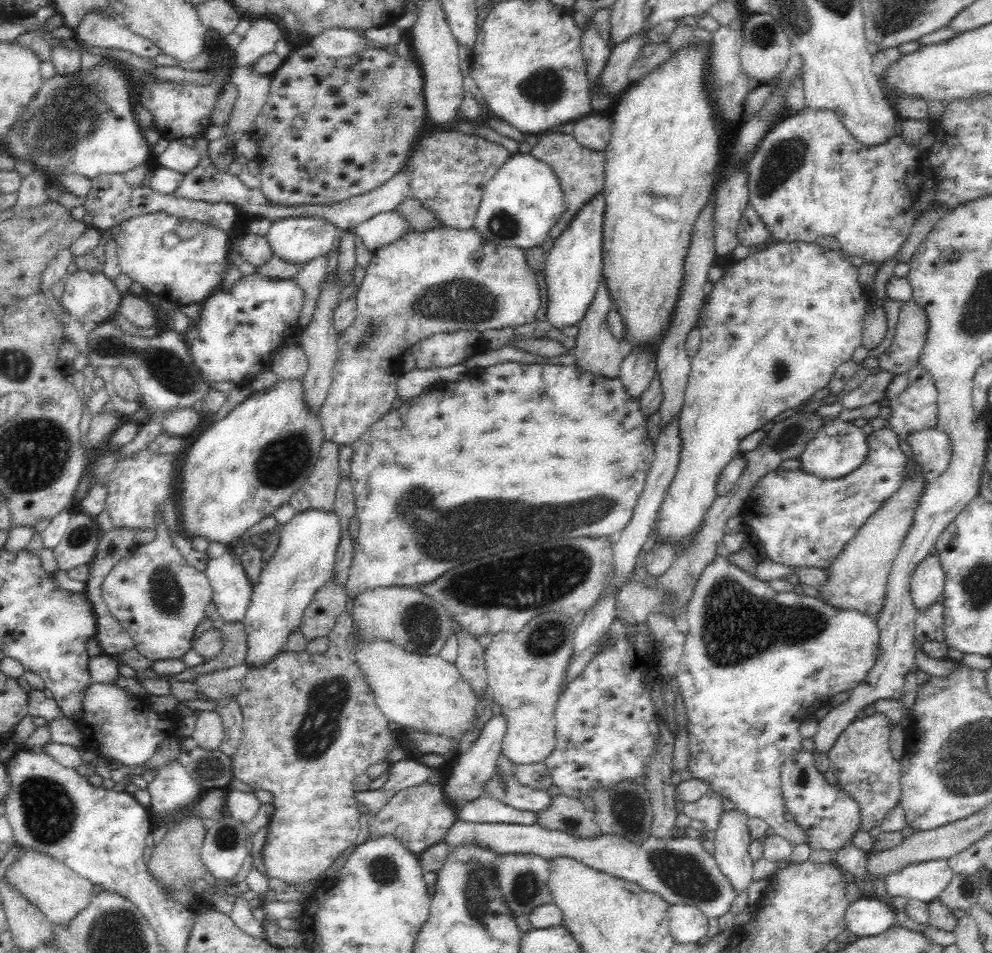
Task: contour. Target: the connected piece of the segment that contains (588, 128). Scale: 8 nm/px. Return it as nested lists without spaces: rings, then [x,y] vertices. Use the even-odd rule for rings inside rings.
[[[593,112],[574,123],[573,135],[578,144],[593,151],[605,150],[611,137],[611,119],[608,113]]]

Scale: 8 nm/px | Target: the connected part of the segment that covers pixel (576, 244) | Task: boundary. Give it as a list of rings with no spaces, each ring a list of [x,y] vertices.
[[[596,192],[588,198],[562,234],[555,238],[548,256],[544,275],[548,288],[546,318],[554,328],[577,325],[592,303],[603,276],[603,226],[606,210],[605,196]]]

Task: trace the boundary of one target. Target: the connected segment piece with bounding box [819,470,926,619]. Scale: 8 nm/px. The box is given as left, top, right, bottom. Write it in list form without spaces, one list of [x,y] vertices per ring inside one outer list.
[[[922,472],[910,480],[903,479],[902,486],[883,504],[883,507],[868,518],[860,532],[848,542],[834,563],[827,568],[828,580],[819,586],[822,600],[836,608],[860,610],[877,618],[885,605],[887,578],[909,529],[912,527],[914,510],[925,488]]]

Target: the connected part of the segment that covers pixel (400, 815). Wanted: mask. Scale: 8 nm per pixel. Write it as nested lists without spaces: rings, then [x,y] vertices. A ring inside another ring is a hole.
[[[428,781],[421,782],[421,784],[398,792],[382,810],[371,816],[368,838],[391,834],[399,838],[408,847],[408,850],[418,855],[429,846],[442,841],[448,829],[457,819],[457,808],[446,799],[442,784],[440,782],[438,784],[430,784]]]

